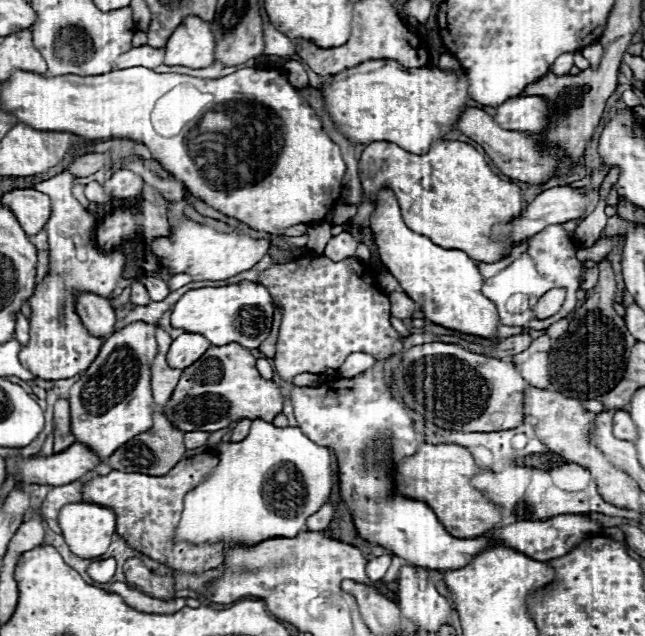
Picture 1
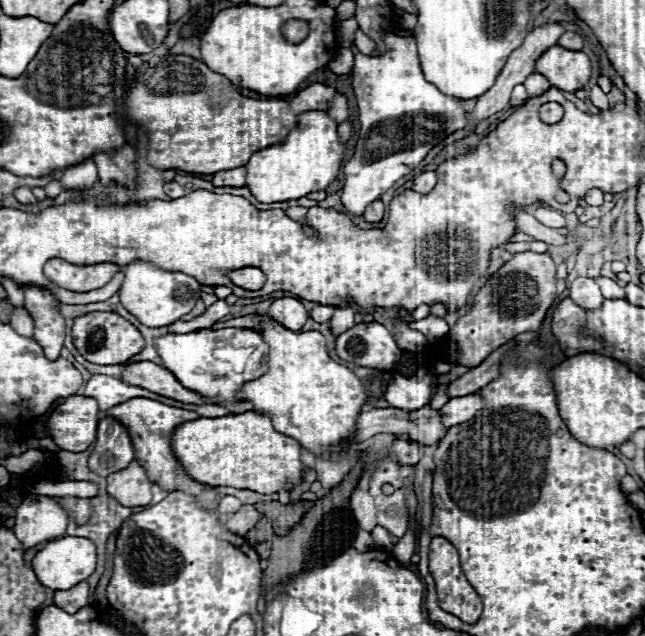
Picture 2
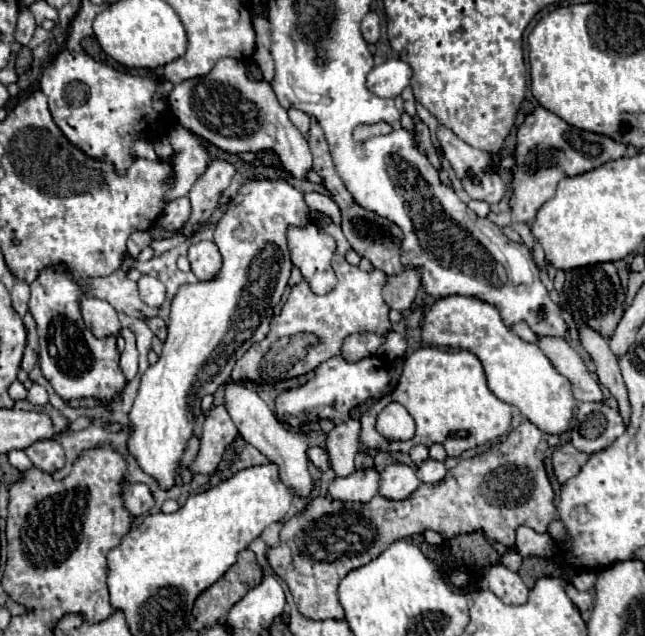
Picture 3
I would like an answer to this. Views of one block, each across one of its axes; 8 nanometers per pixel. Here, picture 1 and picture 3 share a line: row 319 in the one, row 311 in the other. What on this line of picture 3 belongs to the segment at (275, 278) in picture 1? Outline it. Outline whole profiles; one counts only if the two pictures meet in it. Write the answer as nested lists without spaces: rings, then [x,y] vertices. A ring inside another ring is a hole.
[[[334,254],[332,260],[338,284],[324,296],[314,294],[306,280],[292,286],[288,302],[284,304],[280,316],[272,318],[266,338],[250,346],[250,350],[236,362],[232,370],[234,382],[250,380],[256,384],[270,384],[298,378],[328,358],[338,356],[346,336],[356,332],[390,332],[390,308],[382,298],[382,284],[386,282],[386,274],[382,270],[362,272],[356,266],[350,266],[344,256],[338,254]]]

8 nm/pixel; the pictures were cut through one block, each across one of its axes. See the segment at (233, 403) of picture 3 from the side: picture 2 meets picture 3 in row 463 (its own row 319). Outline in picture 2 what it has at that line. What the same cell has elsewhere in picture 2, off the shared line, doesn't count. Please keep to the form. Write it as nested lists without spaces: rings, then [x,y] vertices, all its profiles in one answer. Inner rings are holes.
[[[278,298],[266,310],[266,316],[278,320],[284,328],[300,330],[308,320],[308,310],[296,298]]]

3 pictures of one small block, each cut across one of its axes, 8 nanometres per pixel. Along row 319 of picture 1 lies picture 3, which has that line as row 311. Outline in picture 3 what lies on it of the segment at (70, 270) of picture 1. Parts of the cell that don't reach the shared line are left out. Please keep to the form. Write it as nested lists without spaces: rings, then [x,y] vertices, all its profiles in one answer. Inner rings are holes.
[[[44,270],[30,288],[30,312],[36,320],[36,332],[40,336],[40,370],[52,384],[54,392],[64,400],[94,398],[102,404],[114,402],[128,384],[120,368],[116,336],[96,338],[86,328],[78,310],[78,298],[82,292],[72,282],[72,276]]]

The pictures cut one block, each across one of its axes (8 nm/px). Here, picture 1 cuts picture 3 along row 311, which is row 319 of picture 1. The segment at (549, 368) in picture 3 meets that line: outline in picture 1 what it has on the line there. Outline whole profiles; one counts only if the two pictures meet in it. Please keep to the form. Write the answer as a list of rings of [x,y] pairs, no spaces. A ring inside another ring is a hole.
[[[382,188],[374,202],[374,212],[370,216],[370,230],[378,246],[380,262],[386,270],[400,282],[402,290],[422,306],[424,316],[450,330],[464,334],[496,338],[498,314],[494,304],[480,292],[482,276],[472,258],[460,250],[444,250],[426,236],[412,232],[398,212],[398,200],[390,188]]]

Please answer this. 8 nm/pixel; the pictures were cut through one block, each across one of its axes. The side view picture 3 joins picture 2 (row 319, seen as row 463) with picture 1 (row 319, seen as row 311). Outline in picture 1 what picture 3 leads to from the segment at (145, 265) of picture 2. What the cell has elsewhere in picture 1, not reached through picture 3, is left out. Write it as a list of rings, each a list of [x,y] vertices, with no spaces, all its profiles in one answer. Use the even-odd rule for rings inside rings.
[[[242,280],[238,284],[216,286],[216,288],[198,288],[186,292],[172,308],[172,326],[182,328],[184,332],[202,334],[214,346],[238,342],[244,348],[258,348],[270,334],[274,316],[274,300],[270,292],[258,284]]]

